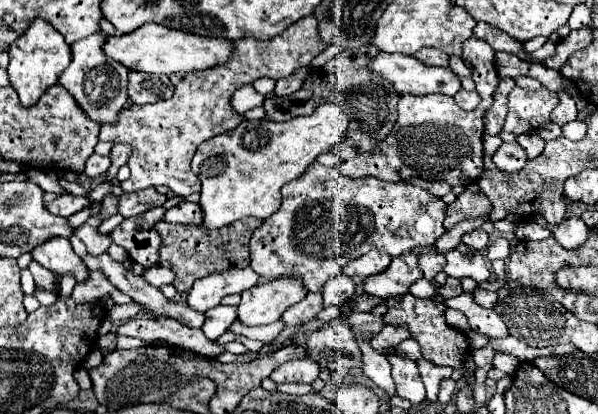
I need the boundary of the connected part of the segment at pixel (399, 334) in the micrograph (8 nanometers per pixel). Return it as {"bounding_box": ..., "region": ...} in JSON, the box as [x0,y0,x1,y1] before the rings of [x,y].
{"bounding_box":[371,324,409,350],"region":[[[385,324],[383,330],[371,340],[371,346],[375,350],[385,350],[385,348],[395,348],[399,342],[409,338],[409,330],[395,324]]]}

